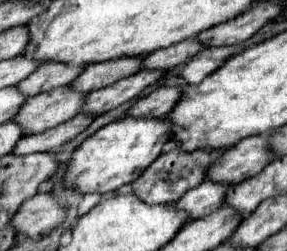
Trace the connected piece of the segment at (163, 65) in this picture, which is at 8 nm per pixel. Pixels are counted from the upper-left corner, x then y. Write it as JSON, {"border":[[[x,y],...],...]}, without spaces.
{"border":[[[189,38],[189,40],[183,40],[179,44],[173,44],[173,46],[167,46],[167,48],[161,48],[161,50],[147,54],[143,58],[145,62],[141,66],[145,66],[145,70],[171,70],[177,64],[187,62],[189,58],[193,58],[201,50],[203,50],[201,42],[197,42],[195,38]]]}

